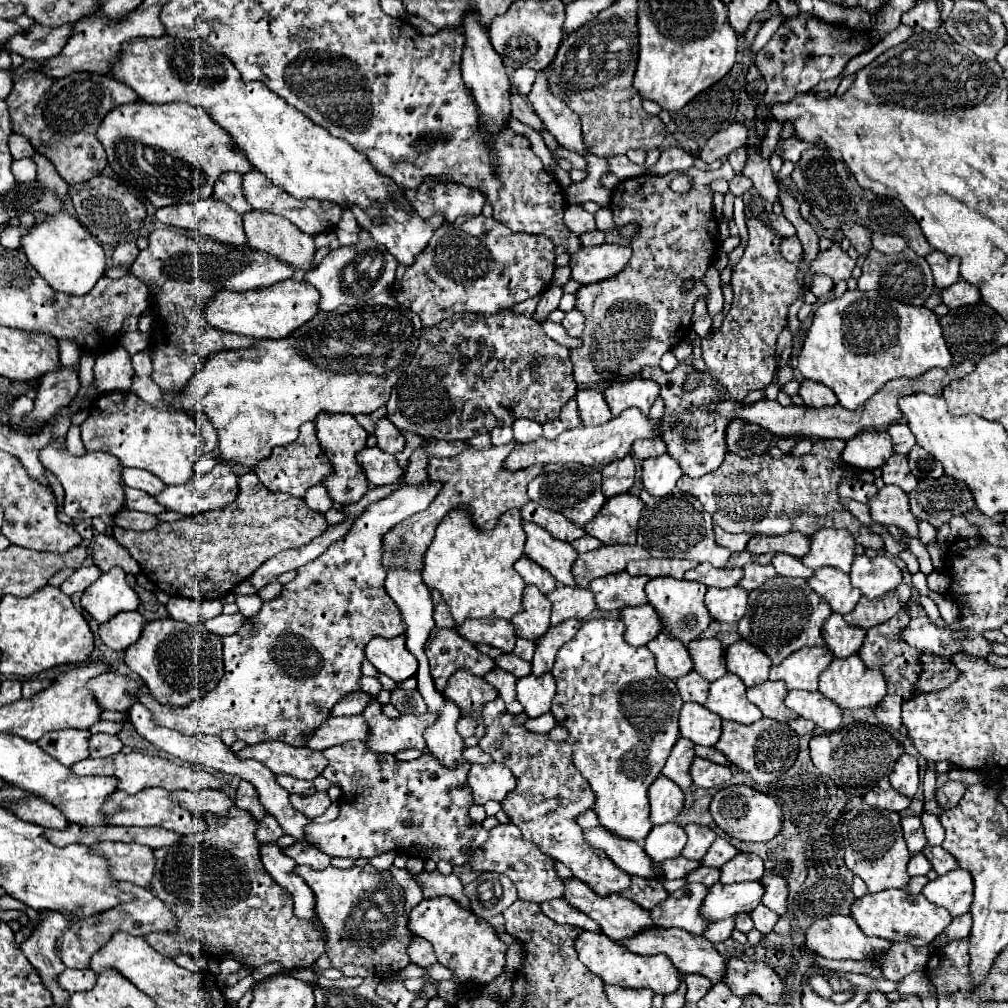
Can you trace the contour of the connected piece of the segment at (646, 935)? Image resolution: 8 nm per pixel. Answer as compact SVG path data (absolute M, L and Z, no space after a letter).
M650 926L642 932L638 932L634 938L626 938L622 942L618 942L620 946L628 948L634 954L640 956L654 956L654 954L666 954L672 964L684 972L684 974L702 974L706 978L710 978L714 984L722 982L722 976L726 972L726 960L724 956L714 948L714 944L710 940L706 940L704 936L696 936L690 934L686 930L678 930L678 928L658 928L658 926Z

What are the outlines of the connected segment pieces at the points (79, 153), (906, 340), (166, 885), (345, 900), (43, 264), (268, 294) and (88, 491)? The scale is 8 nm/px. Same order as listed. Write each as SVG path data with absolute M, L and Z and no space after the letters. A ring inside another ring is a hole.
M30 70L30 74L14 78L14 88L6 98L6 104L10 110L12 132L28 138L34 150L52 160L58 174L70 186L74 186L98 176L106 166L106 152L96 138L96 128L102 122L102 118L114 106L130 104L136 98L138 96L134 90L130 90L126 84L116 82L114 78L110 80L110 76L80 72L54 80ZM48 94L56 96L56 100L52 104L46 100L44 108L38 108L38 104ZM58 120L62 120L62 124L58 124Z
M848 290L844 296L816 308L798 354L802 376L828 386L848 410L856 410L888 380L916 378L930 368L948 368L950 364L952 356L946 348L938 316L932 310L860 290Z
M236 806L230 808L228 816L204 816L208 830L196 836L182 836L178 846L154 850L156 868L154 868L154 894L170 906L178 918L178 930L170 934L146 934L144 940L164 956L210 956L216 960L232 958L242 966L258 968L270 962L278 962L284 968L310 968L324 954L324 940L318 936L318 930L310 922L300 920L292 912L290 894L278 886L270 874L264 870L258 852L258 840L254 836L258 822L246 810Z
M296 866L294 872L300 878L304 878L304 882L314 892L316 898L314 914L322 930L326 930L326 956L330 958L332 968L340 970L344 976L390 978L398 974L398 970L410 964L406 948L412 944L412 934L406 928L408 920L404 918L404 896L402 896L402 888L394 882L390 872L378 872L372 866L362 866L362 868L352 866L348 870L340 870L334 866L328 866L324 870Z
M66 210L46 216L40 224L32 226L22 236L22 250L32 262L34 270L58 292L82 296L88 294L94 284L104 276L106 256L102 246L92 238L92 234Z
M284 280L272 286L264 286L258 290L246 290L246 292L232 292L232 290L220 290L210 298L210 302L202 302L202 312L208 320L208 324L242 334L242 336L254 336L254 338L286 338L292 334L298 326L308 322L318 312L318 290L310 286L304 280Z
M50 442L46 448L40 450L40 462L44 468L52 470L56 478L62 482L66 500L64 512L74 520L86 520L94 516L114 516L118 510L124 508L124 482L122 482L122 464L116 456L108 452L92 452L80 458L70 456L68 450L58 444Z

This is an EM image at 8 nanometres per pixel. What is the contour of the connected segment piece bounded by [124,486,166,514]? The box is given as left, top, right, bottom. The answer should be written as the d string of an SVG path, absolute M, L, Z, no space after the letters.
M126 486L126 508L130 510L138 510L138 512L148 512L148 514L162 514L166 512L166 508L162 504L158 504L158 500L142 490L134 490Z

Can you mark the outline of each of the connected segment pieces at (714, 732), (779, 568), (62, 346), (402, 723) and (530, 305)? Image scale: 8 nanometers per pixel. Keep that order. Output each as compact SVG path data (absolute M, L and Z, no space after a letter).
M684 702L682 714L678 716L680 734L694 744L700 746L714 746L722 732L722 718L718 714L706 710L702 704Z
M776 554L774 556L774 560L772 560L772 564L774 564L774 568L776 568L776 572L780 574L780 576L792 576L792 578L804 578L804 580L808 580L814 572L810 570L810 568L806 568L796 556L790 556L790 554Z
M70 338L58 340L58 352L60 352L62 366L74 366L76 362L80 362L80 350L76 340L70 340Z
M376 698L370 702L370 706L364 710L362 716L370 726L370 738L366 744L372 752L380 754L396 754L408 748L424 750L426 748L424 730L430 728L438 718L438 714L426 712L420 716L406 714L392 720L384 716Z
M540 296L534 298L534 302L532 302L532 298L530 298L530 300L522 302L522 304L516 304L512 310L518 312L518 314L524 314L524 316L532 316L534 310L536 310L536 306L538 306L538 302L540 302Z

